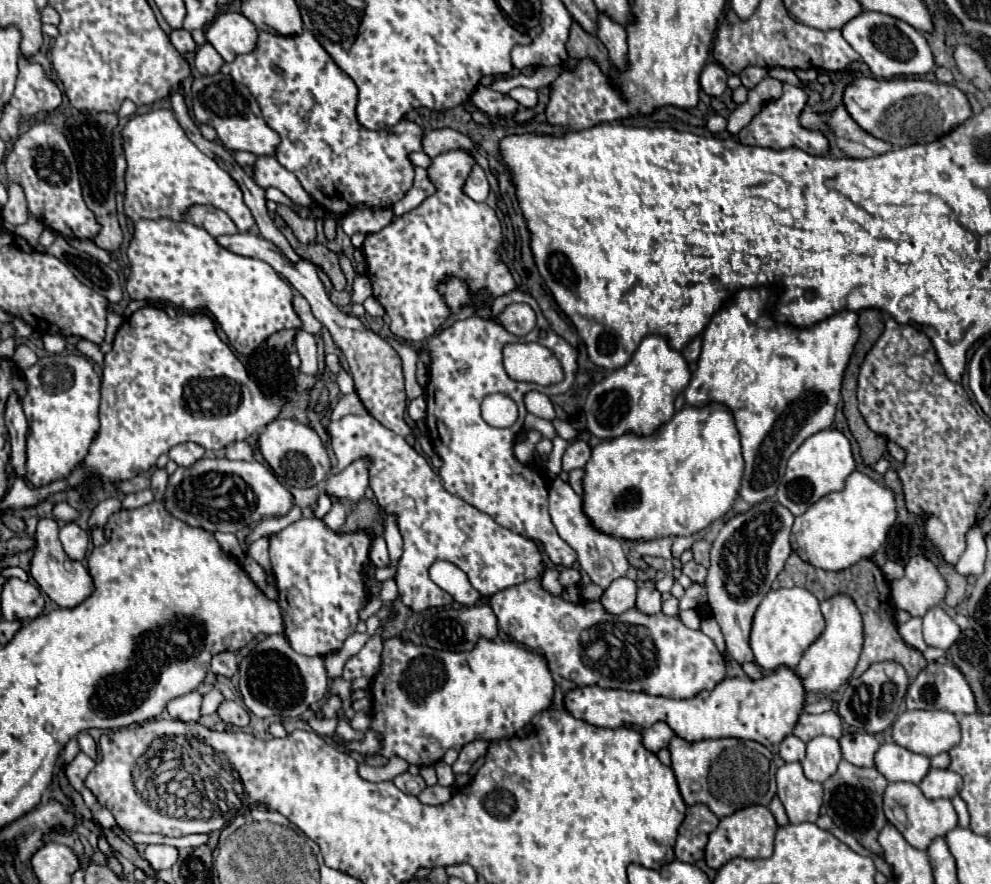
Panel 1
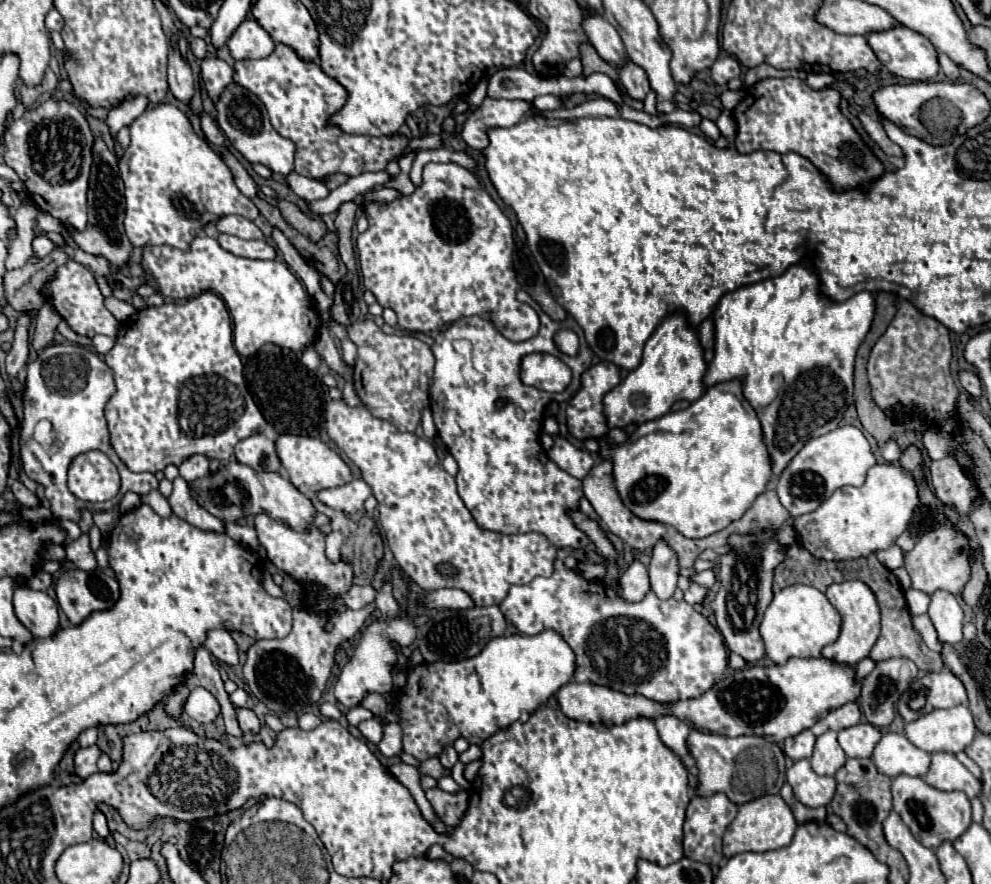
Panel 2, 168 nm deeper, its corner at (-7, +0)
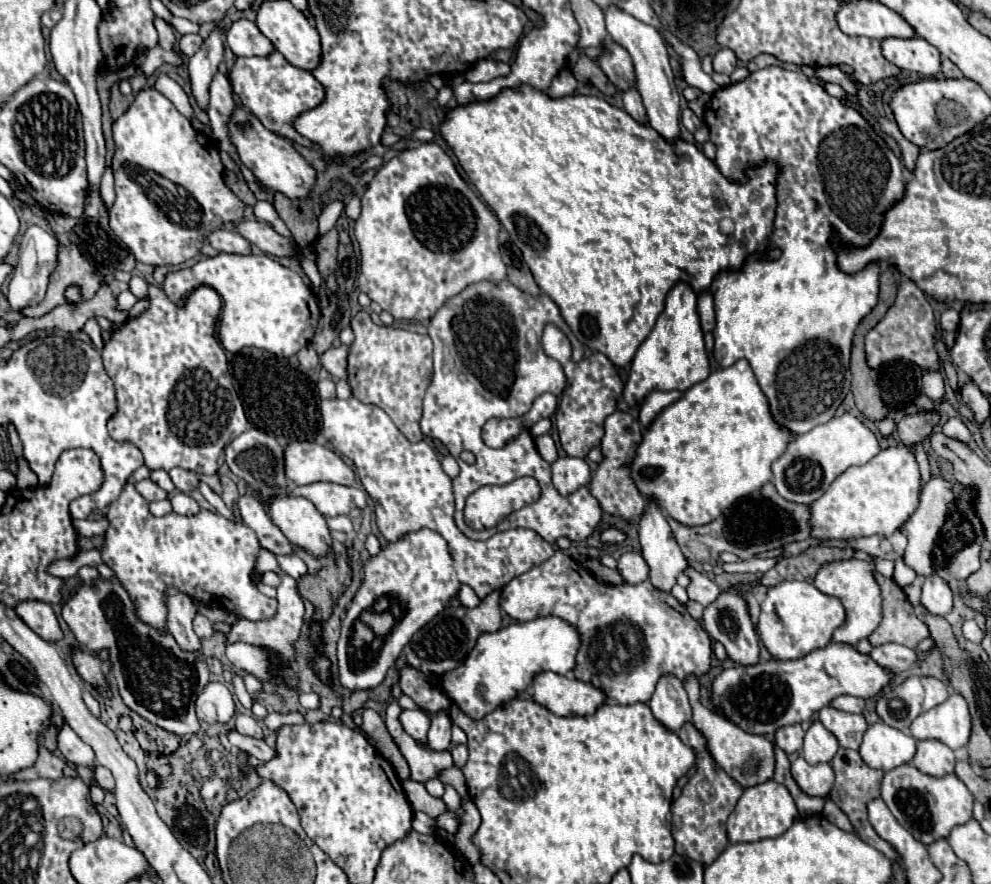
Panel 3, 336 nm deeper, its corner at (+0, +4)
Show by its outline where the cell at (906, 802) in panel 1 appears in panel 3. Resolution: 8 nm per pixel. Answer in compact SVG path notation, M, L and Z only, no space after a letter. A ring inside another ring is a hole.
M903 764L885 772L881 782L881 798L889 806L895 820L907 832L911 832L915 840L919 840L925 846L929 846L939 838L947 838L955 826L971 820L973 794L955 774L945 778L933 778L933 776L921 774L911 764Z

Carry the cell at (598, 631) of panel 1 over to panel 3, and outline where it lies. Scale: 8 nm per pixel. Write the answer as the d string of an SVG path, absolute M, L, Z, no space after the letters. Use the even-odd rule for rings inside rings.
M557 550L547 562L531 568L529 572L513 578L505 590L501 590L501 608L517 622L529 622L541 616L557 616L571 624L581 638L581 648L575 664L575 678L581 682L589 682L595 688L603 690L609 698L619 704L647 704L655 692L655 684L659 676L673 674L683 684L689 676L701 678L711 668L711 638L695 620L683 604L679 604L669 592L661 592L653 588L647 580L641 584L601 584L593 578L593 574L573 560L563 550Z

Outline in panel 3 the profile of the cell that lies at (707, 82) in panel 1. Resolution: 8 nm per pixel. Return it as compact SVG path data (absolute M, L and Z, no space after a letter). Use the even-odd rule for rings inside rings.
M721 48L715 56L713 56L713 70L721 72L721 74L731 74L737 66L737 58L735 52L731 52L729 48Z

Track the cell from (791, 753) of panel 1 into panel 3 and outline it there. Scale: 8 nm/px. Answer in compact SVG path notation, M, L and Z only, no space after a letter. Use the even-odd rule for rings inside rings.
M791 724L791 726L783 726L775 732L775 746L783 748L783 752L793 754L793 752L801 752L803 748L803 728L801 724Z

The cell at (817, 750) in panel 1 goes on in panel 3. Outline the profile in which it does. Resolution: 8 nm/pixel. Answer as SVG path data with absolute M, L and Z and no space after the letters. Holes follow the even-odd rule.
M815 720L805 734L803 758L809 764L825 764L835 756L837 750L839 750L839 744L835 736L819 720Z

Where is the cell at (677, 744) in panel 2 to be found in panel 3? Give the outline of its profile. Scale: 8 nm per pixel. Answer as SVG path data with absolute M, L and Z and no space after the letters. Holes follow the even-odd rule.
M663 676L649 702L653 716L671 732L691 722L691 704L683 684L675 676Z

